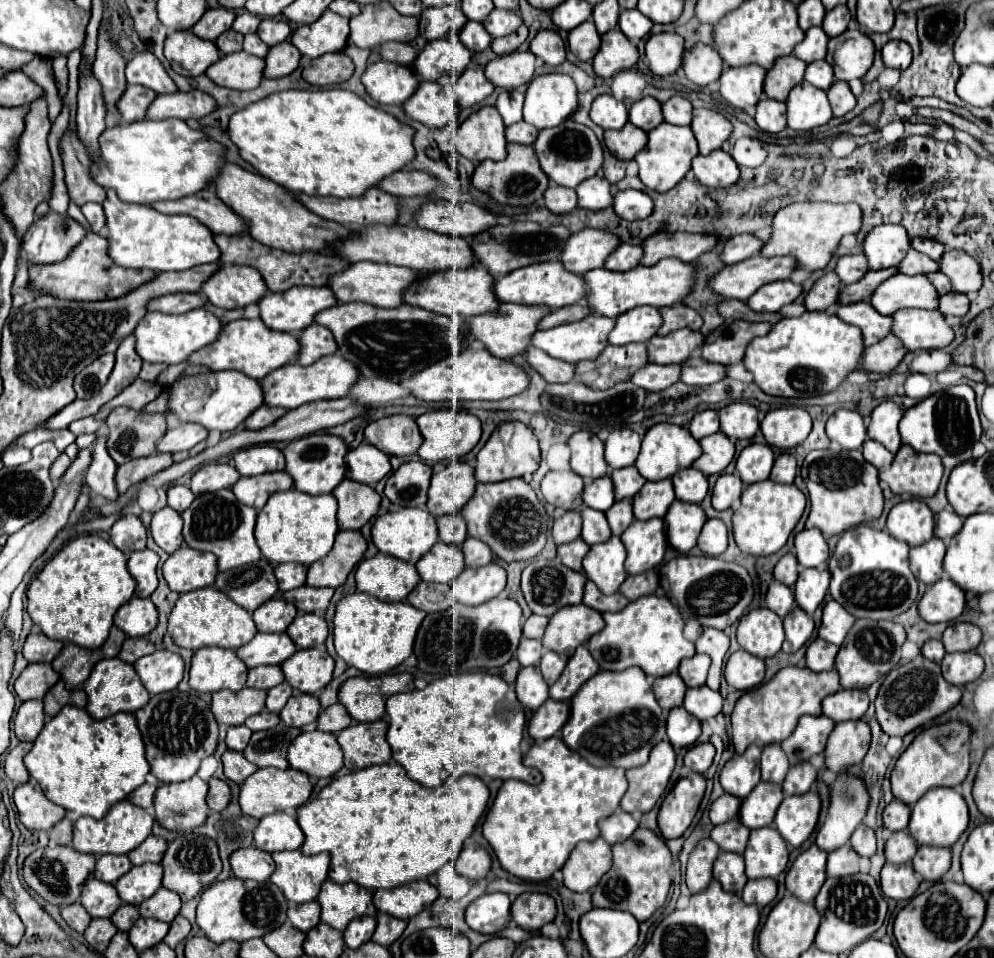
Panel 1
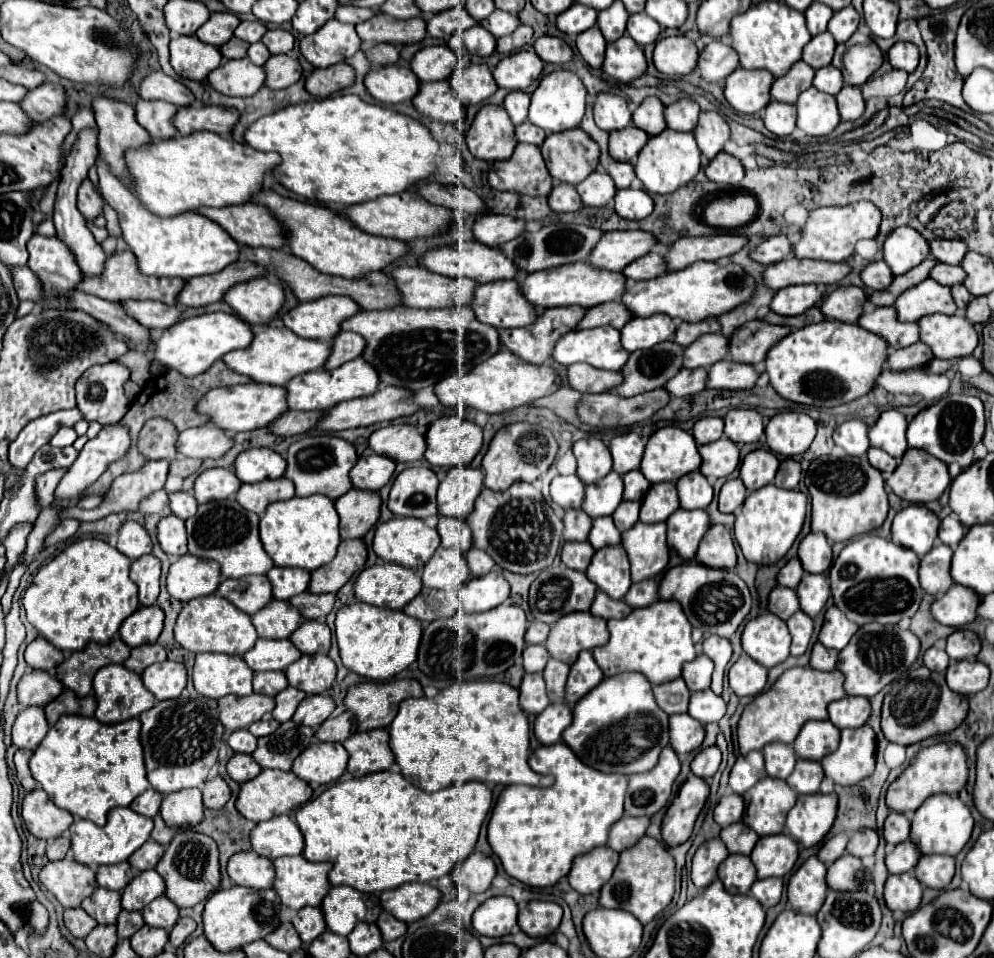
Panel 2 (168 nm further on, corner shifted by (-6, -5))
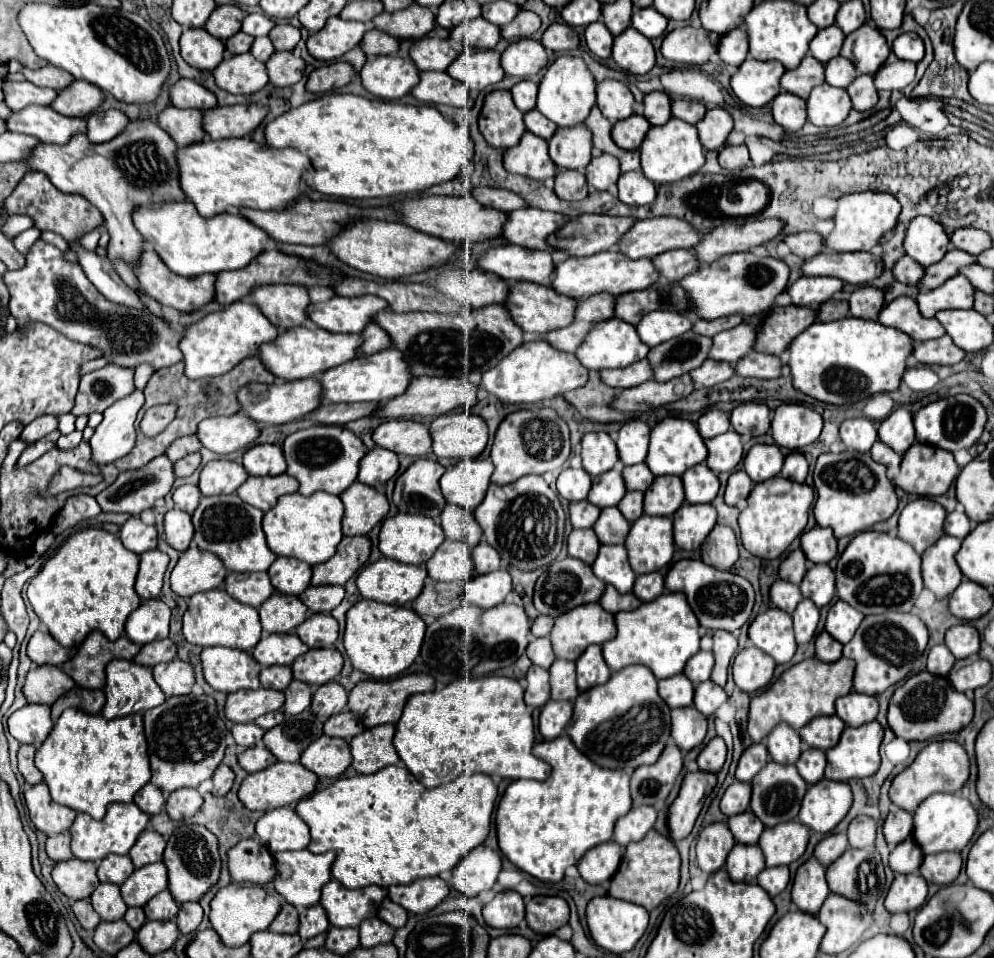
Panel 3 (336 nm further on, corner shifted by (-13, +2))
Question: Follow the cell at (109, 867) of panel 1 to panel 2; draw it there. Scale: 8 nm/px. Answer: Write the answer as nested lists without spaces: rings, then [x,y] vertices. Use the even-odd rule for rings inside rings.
[[[128,861],[116,865],[100,865],[96,871],[96,881],[100,887],[122,891],[124,885],[134,877],[134,871]]]

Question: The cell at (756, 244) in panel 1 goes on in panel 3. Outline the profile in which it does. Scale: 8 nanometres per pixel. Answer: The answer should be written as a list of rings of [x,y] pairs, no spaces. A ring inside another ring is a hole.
[[[799,232],[799,234],[791,234],[785,238],[789,250],[803,258],[803,260],[809,260],[813,258],[813,254],[819,254],[821,248],[823,248],[823,236],[817,234],[817,232]]]

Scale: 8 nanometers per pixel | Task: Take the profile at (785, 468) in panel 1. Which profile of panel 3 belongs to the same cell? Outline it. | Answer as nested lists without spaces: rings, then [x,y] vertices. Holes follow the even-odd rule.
[[[791,452],[785,462],[783,462],[783,470],[781,470],[781,476],[783,478],[789,478],[789,480],[795,480],[795,482],[805,482],[807,478],[807,460],[801,452]]]

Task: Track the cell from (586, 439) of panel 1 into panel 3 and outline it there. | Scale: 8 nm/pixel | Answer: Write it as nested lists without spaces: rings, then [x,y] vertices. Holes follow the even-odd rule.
[[[589,432],[581,440],[581,458],[583,468],[591,476],[597,476],[605,470],[611,470],[619,460],[619,454],[615,442],[607,432]]]

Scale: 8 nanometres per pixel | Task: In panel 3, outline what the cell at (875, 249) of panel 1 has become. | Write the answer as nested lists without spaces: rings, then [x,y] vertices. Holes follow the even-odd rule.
[[[927,216],[911,220],[905,236],[905,254],[917,260],[921,266],[939,262],[949,250],[949,236],[939,222]]]

